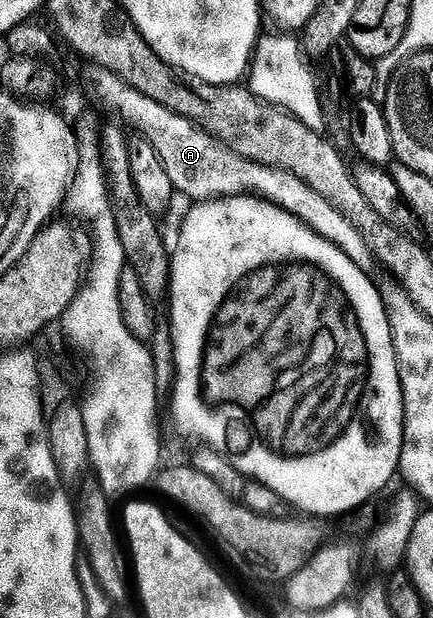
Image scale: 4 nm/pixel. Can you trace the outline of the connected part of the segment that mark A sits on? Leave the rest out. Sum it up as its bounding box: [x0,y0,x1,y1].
[117,88,329,219]

